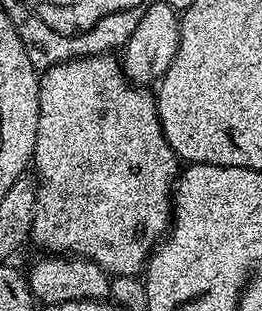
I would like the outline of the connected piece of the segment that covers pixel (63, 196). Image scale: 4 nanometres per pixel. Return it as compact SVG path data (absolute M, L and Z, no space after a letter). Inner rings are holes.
M115 55L102 57L78 57L76 61L66 61L42 70L39 79L39 118L37 119L37 143L33 158L33 173L37 178L35 190L37 201L33 211L30 240L51 255L74 255L89 257L97 267L101 267L111 277L129 275L140 276L146 270L147 261L155 246L163 240L171 223L173 212L173 190L175 182L181 172L181 162L163 134L159 122L159 107L154 96L147 94L146 88L133 85L127 80L120 58Z

